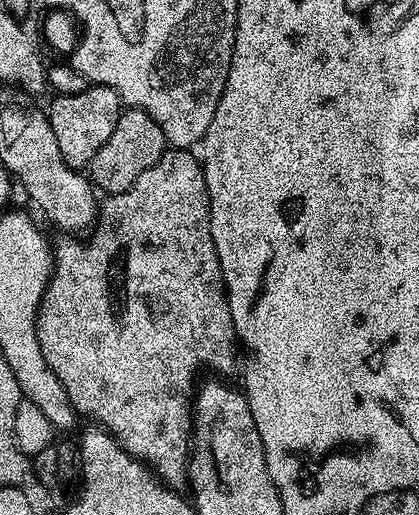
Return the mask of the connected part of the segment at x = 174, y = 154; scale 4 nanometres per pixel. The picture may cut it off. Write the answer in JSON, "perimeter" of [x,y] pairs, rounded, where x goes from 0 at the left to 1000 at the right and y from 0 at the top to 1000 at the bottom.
{"perimeter":[[[411,287],[394,293],[391,303],[368,322],[358,322],[358,330],[348,330],[339,338],[329,338],[329,346],[310,359],[301,371],[279,373],[260,379],[258,388],[246,390],[243,410],[234,419],[234,433],[217,445],[210,468],[198,474],[198,464],[191,462],[153,462],[153,468],[141,476],[138,472],[129,482],[129,511],[124,517],[124,538],[115,550],[115,561],[105,565],[105,575],[95,583],[95,606],[86,614],[86,647],[91,649],[91,672],[100,680],[100,695],[110,695],[110,711],[119,711],[119,718],[134,732],[148,742],[148,750],[158,757],[158,765],[167,773],[167,781],[181,792],[184,802],[198,804],[200,800],[210,808],[222,808],[227,821],[236,829],[248,831],[263,845],[282,856],[320,887],[325,893],[334,893],[344,901],[351,901],[365,917],[372,918],[379,930],[389,932],[403,948],[427,950],[430,938],[437,942],[449,930],[449,889],[453,883],[453,872],[458,868],[458,779],[463,775],[463,755],[470,751],[473,736],[468,728],[475,726],[484,715],[499,715],[499,724],[506,726],[535,726],[525,722],[544,722],[563,707],[563,683],[568,691],[568,654],[563,650],[563,635],[558,633],[558,617],[549,610],[549,586],[544,584],[544,567],[535,561],[535,534],[530,532],[530,517],[525,515],[525,503],[520,501],[520,485],[511,478],[511,462],[506,460],[506,417],[496,406],[496,371],[492,369],[492,346],[487,344],[487,322],[475,309],[468,311],[458,305],[456,293],[437,287]]]}

